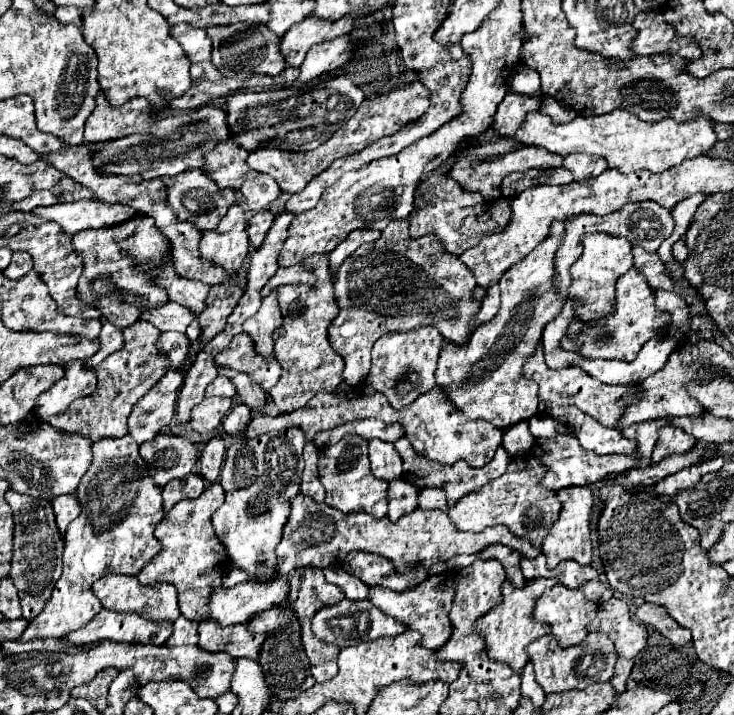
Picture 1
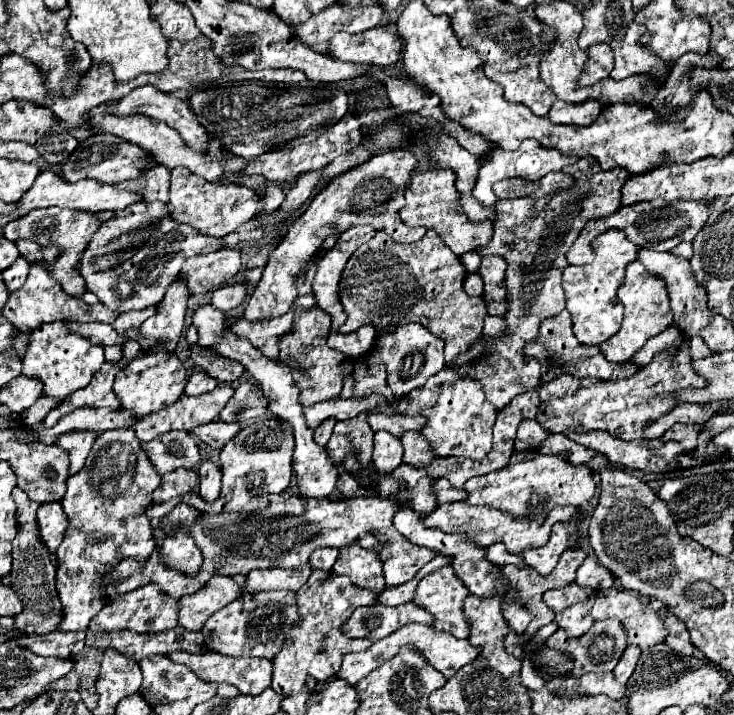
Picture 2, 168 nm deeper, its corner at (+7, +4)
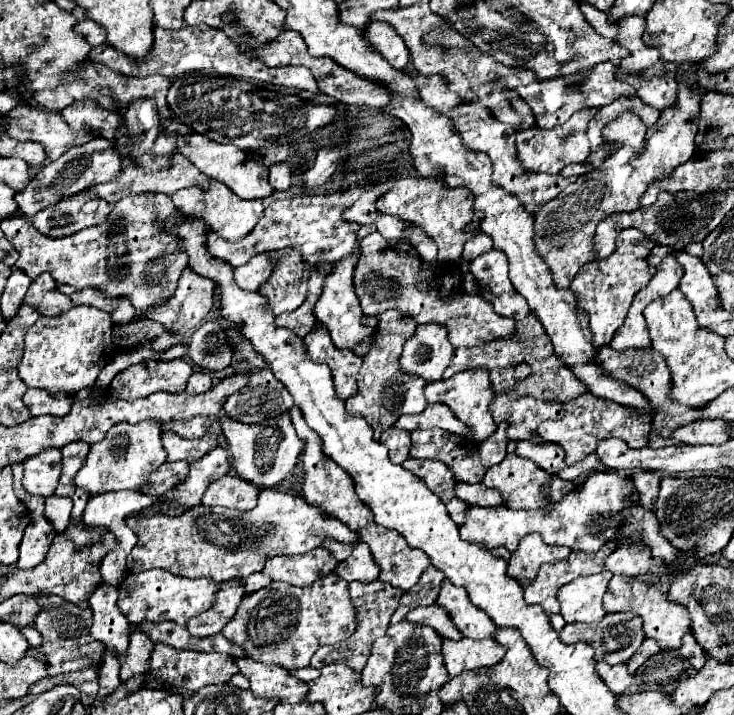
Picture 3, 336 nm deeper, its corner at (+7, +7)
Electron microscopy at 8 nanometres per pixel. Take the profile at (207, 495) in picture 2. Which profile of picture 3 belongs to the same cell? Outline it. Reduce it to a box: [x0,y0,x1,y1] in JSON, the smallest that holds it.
[202,474,258,510]

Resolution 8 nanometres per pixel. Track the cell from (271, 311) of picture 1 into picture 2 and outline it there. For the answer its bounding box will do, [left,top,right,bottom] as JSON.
[244,149,426,319]

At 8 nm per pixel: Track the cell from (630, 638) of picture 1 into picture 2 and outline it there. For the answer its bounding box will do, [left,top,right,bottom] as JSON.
[590,587,668,651]

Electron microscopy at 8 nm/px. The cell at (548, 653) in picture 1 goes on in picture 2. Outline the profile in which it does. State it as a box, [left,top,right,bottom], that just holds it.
[548,619,628,677]

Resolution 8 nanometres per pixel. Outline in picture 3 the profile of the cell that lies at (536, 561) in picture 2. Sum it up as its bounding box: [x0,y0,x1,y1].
[508,534,570,580]

